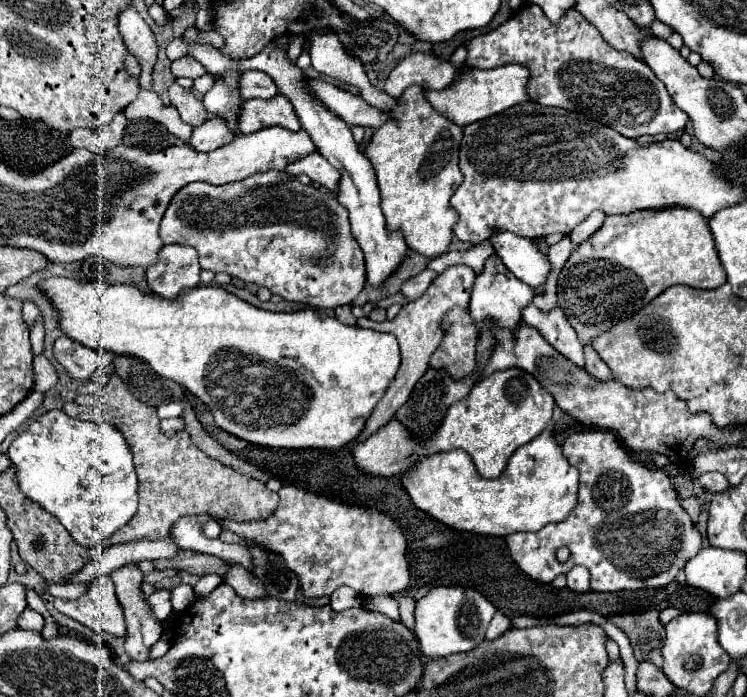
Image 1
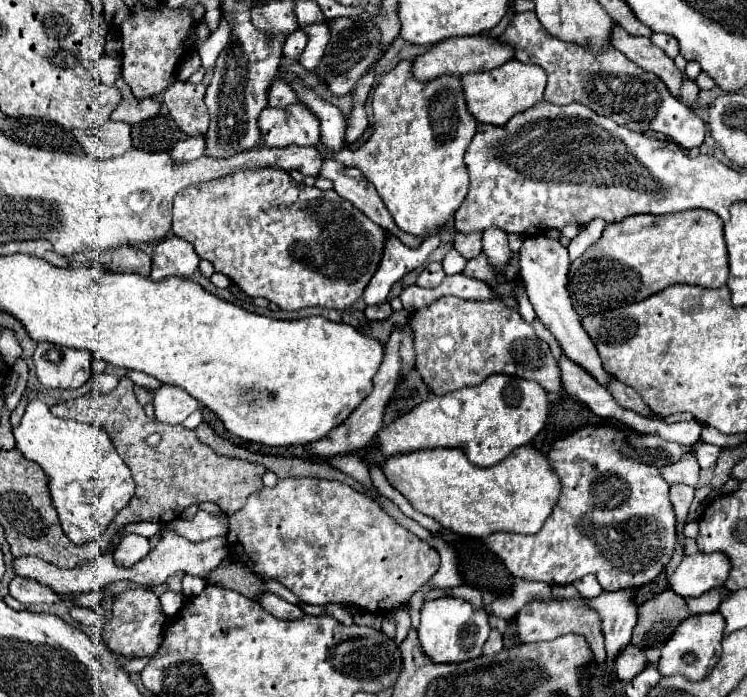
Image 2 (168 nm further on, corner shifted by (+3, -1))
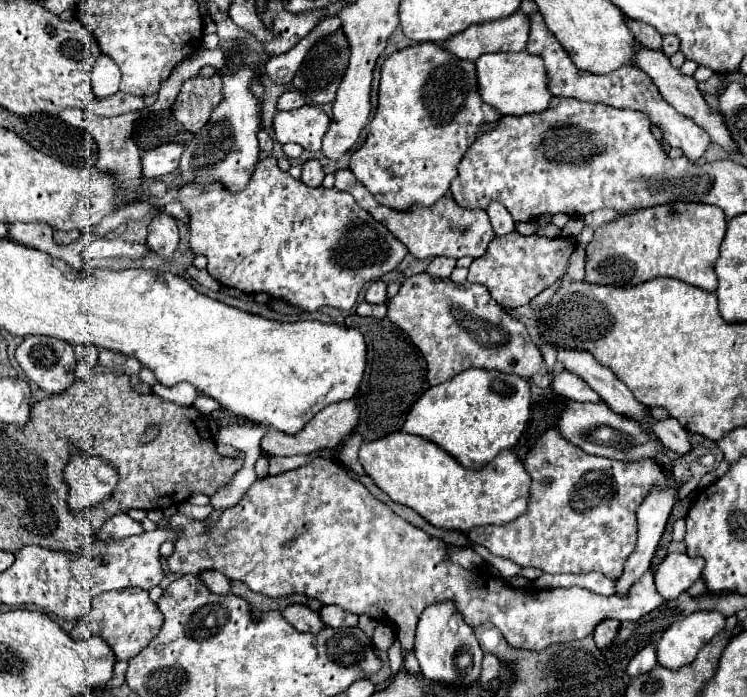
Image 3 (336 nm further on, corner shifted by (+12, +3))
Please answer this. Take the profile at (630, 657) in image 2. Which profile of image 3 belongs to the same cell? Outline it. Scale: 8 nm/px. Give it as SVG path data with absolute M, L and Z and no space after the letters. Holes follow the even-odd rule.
M604 621L596 627L594 631L594 641L598 649L608 649L608 645L612 645L612 641L616 639L616 633L620 629L620 621Z

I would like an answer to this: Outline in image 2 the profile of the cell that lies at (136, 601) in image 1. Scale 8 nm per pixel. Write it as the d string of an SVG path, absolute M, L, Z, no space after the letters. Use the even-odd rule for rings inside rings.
M125 535L115 549L115 561L123 567L131 567L149 553L149 539L143 535Z

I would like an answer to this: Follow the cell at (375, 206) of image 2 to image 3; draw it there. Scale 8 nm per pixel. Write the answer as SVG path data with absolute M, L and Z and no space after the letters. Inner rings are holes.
M350 169L336 171L336 183L334 185L336 185L336 189L350 193L362 209L366 209L376 221L386 225L388 231L392 231L392 235L398 241L402 241L408 247L408 251L418 259L438 257L438 255L454 257L454 259L460 259L464 255L480 257L480 255L484 255L486 245L494 239L494 231L492 231L492 225L488 221L486 211L482 211L482 209L466 211L466 209L458 207L452 201L452 197L442 197L440 201L436 201L436 205L432 205L428 209L416 207L408 213L398 213L394 209L388 209L388 207L376 203L372 193L364 185L358 183L358 179L354 177L354 173Z

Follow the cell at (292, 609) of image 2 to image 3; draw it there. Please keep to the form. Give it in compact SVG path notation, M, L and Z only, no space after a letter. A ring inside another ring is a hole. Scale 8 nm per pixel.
M288 605L286 609L282 609L282 617L300 631L316 633L324 627L320 615L308 607L304 607L304 605Z

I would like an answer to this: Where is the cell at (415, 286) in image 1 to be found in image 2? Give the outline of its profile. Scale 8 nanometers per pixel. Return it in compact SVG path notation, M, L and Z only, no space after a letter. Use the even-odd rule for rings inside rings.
M429 263L423 273L419 275L417 279L417 285L419 287L425 287L425 289L433 289L437 285L441 285L441 281L445 279L445 271L441 267L441 263Z

